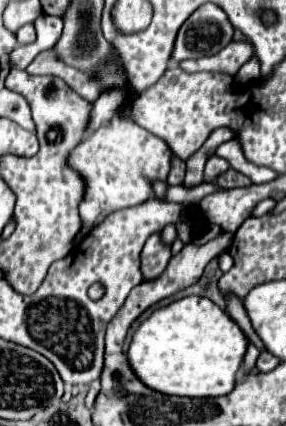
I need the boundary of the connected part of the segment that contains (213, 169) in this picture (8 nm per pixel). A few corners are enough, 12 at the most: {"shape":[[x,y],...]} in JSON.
{"shape":[[210,157],[204,171],[206,183],[228,171],[230,165],[222,157]]}

